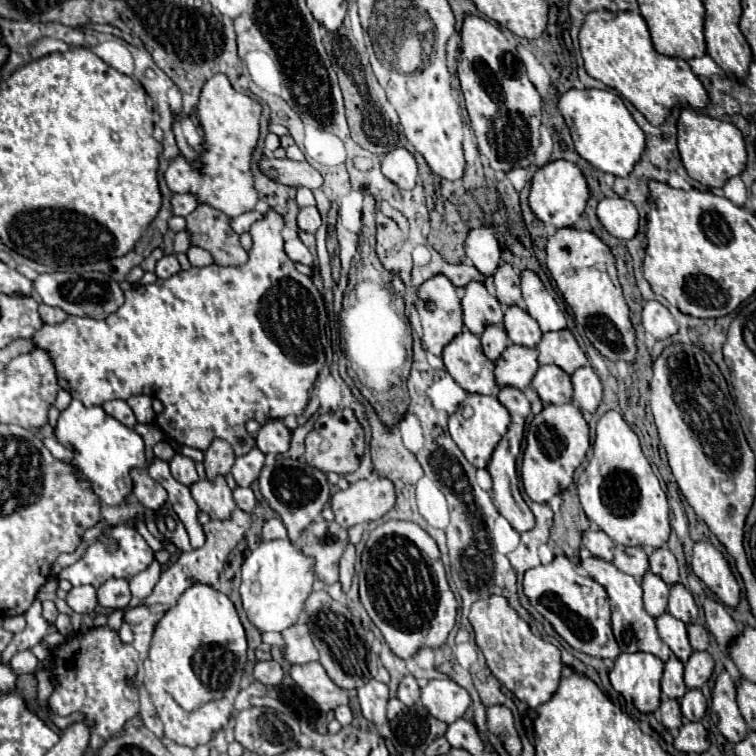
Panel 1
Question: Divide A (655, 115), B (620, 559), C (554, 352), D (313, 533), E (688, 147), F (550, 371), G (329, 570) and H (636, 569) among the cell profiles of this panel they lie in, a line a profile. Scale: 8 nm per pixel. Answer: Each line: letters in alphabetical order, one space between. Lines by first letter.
A
B H
C
D G
E
F

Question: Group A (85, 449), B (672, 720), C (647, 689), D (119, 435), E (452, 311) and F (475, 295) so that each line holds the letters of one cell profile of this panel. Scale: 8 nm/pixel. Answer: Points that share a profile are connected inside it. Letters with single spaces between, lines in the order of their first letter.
A D
B
C
E
F

